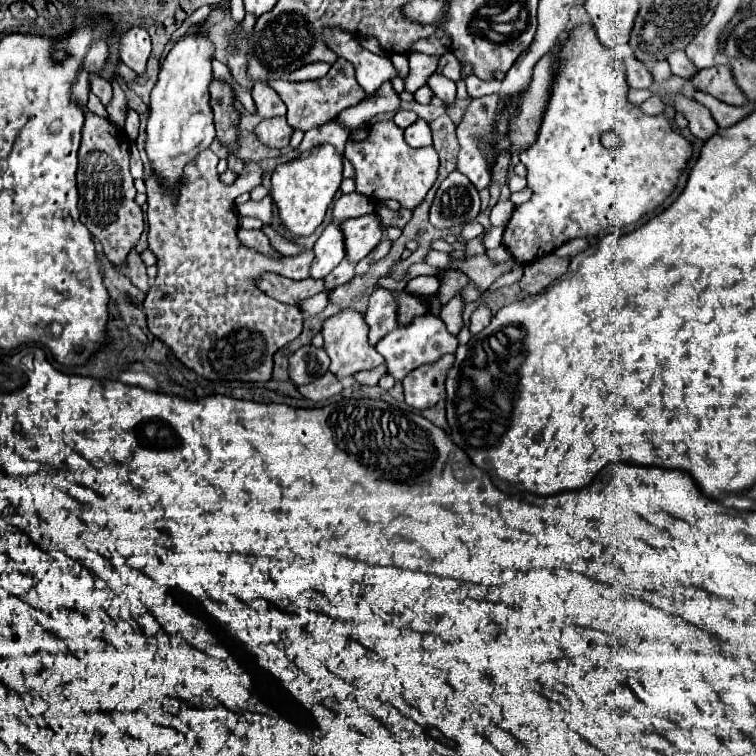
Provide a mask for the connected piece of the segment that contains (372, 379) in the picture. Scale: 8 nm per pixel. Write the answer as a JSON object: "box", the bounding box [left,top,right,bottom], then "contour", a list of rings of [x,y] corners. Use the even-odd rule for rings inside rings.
{"box":[354,365,386,385],"contour":[[[380,365],[380,367],[374,367],[374,369],[364,369],[364,371],[358,371],[354,377],[358,383],[362,385],[376,385],[378,379],[386,373],[386,367]]]}

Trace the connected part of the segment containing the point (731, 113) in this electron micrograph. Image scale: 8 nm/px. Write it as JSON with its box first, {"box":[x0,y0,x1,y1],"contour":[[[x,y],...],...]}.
{"box":[694,91,754,127],"contour":[[[696,91],[694,99],[712,113],[712,117],[718,123],[718,127],[732,127],[738,121],[742,121],[742,117],[746,117],[746,115],[750,115],[754,111],[754,105],[750,105],[750,103],[742,105],[742,107],[734,107],[734,105],[722,103],[720,99],[716,99],[712,95],[704,95],[700,91]]]}

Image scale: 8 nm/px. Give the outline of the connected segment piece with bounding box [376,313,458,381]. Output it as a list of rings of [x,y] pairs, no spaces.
[[[428,313],[428,315],[414,319],[414,323],[408,327],[396,327],[394,331],[390,331],[390,335],[386,335],[386,339],[382,339],[378,343],[376,351],[386,359],[388,373],[396,381],[402,381],[410,371],[414,371],[422,365],[432,365],[446,353],[456,353],[456,347],[458,347],[458,341],[454,335],[448,333],[442,319]]]

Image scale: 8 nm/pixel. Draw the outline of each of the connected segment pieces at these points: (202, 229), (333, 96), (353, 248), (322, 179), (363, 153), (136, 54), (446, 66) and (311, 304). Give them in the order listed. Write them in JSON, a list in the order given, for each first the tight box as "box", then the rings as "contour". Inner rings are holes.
[{"box":[144,149,314,381],"contour":[[[206,149],[198,159],[186,165],[186,181],[180,187],[178,203],[174,205],[174,195],[162,195],[162,187],[158,187],[158,179],[154,175],[146,181],[148,193],[148,249],[158,257],[158,275],[152,289],[144,299],[144,313],[148,317],[148,329],[154,337],[166,343],[172,353],[192,371],[206,379],[220,381],[270,381],[274,367],[274,353],[282,349],[286,343],[294,341],[302,333],[304,315],[300,309],[278,303],[268,297],[264,291],[256,287],[256,281],[262,273],[276,273],[294,281],[306,279],[310,271],[310,263],[314,259],[312,251],[302,251],[294,257],[268,257],[258,253],[256,249],[244,247],[238,239],[238,217],[232,213],[234,201],[240,193],[260,185],[262,167],[254,161],[244,165],[244,171],[232,185],[224,185],[220,181],[220,173],[216,171],[218,157]]]},{"box":[268,59,366,131],"contour":[[[336,59],[328,71],[328,75],[324,75],[322,79],[314,79],[314,81],[284,81],[284,79],[272,79],[268,81],[268,85],[282,97],[282,101],[288,107],[286,119],[288,125],[292,129],[300,129],[300,131],[308,131],[312,127],[318,127],[322,123],[328,123],[330,119],[336,119],[340,111],[358,105],[362,99],[366,99],[366,93],[362,91],[362,87],[356,81],[354,75],[354,67],[352,63],[348,63],[346,59]]]},{"box":[340,213,384,263],"contour":[[[374,213],[342,221],[340,231],[344,235],[344,249],[350,263],[362,261],[384,235],[384,231],[378,229],[378,217]]]},{"box":[272,145,344,235],"contour":[[[318,145],[306,157],[292,159],[276,167],[272,175],[272,199],[278,205],[280,219],[284,227],[294,235],[312,235],[314,229],[322,223],[328,205],[332,203],[336,191],[342,183],[344,157],[332,145]]]},{"box":[344,121,438,209],"contour":[[[376,121],[376,123],[370,123],[364,129],[350,131],[344,157],[356,169],[356,179],[354,179],[356,181],[356,193],[360,193],[364,197],[370,197],[370,199],[374,195],[378,201],[394,199],[406,209],[416,209],[422,203],[422,199],[426,197],[428,189],[434,185],[436,173],[438,173],[438,153],[436,153],[436,149],[434,147],[426,147],[426,149],[406,147],[404,131],[394,121]]]},{"box":[120,27,152,75],"contour":[[[144,27],[128,29],[120,39],[120,59],[138,75],[146,71],[146,61],[150,57],[150,51],[152,51],[152,41]]]},{"box":[438,51,460,81],"contour":[[[448,51],[442,55],[442,61],[438,65],[438,73],[452,79],[452,81],[458,81],[460,79],[460,61]]]},{"box":[302,291,328,317],"contour":[[[322,291],[322,293],[306,299],[306,303],[302,305],[302,313],[304,313],[306,317],[310,317],[310,315],[316,315],[316,313],[324,311],[326,305],[328,305],[328,295],[326,295],[326,291]]]}]

